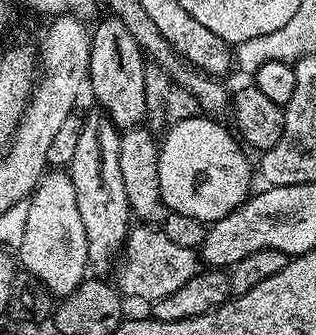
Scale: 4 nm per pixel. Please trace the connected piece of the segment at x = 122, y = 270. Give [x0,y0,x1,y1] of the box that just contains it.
[113,226,201,302]

